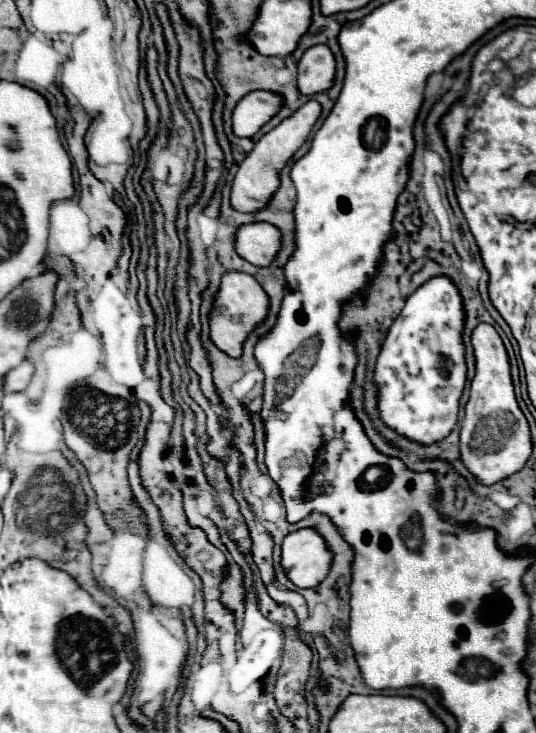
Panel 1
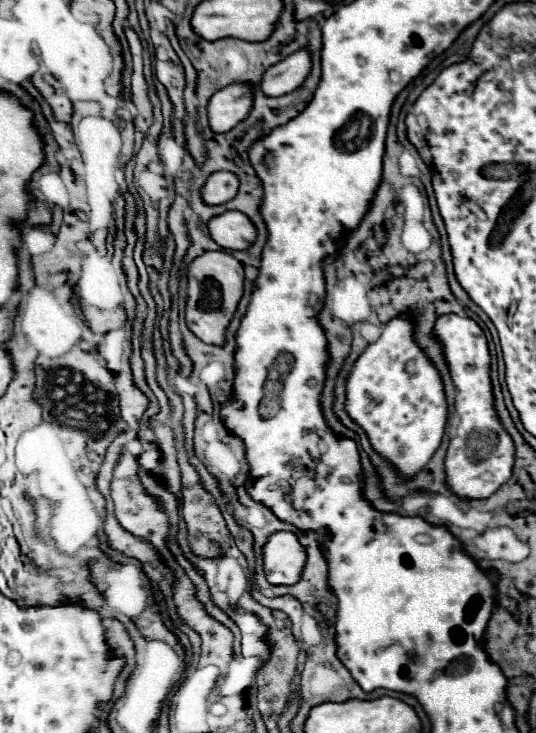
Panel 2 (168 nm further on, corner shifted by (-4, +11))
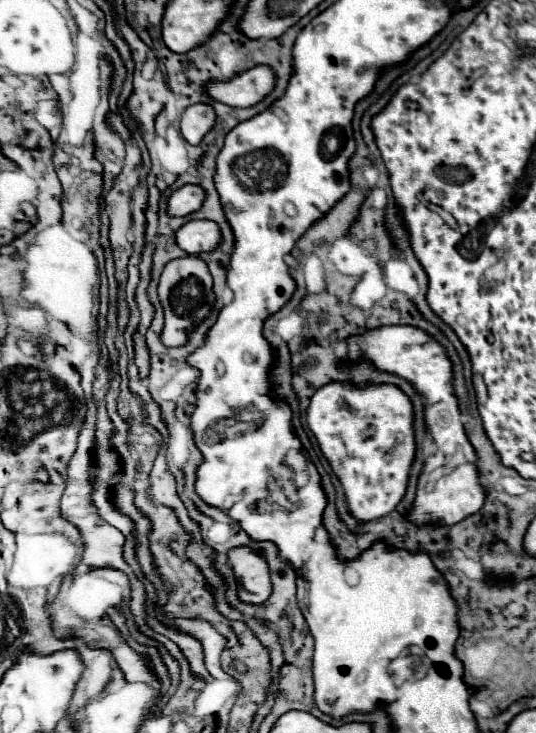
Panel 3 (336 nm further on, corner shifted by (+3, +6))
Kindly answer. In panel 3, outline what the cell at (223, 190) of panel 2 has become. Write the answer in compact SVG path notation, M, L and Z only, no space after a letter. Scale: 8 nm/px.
M183 185L177 191L173 191L167 199L167 215L169 217L183 217L189 215L193 211L197 211L201 207L203 201L203 193L201 189L197 189L195 185Z

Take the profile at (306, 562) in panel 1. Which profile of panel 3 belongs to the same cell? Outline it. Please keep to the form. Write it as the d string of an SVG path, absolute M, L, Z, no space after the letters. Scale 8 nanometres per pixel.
M247 547L231 549L227 557L233 575L241 585L237 591L239 601L249 605L265 603L269 597L269 567L265 565L265 559Z

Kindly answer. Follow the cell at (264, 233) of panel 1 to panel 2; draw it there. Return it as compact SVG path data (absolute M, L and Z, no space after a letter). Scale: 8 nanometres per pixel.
M224 212L208 222L210 236L226 250L248 250L256 242L256 226L242 212Z

